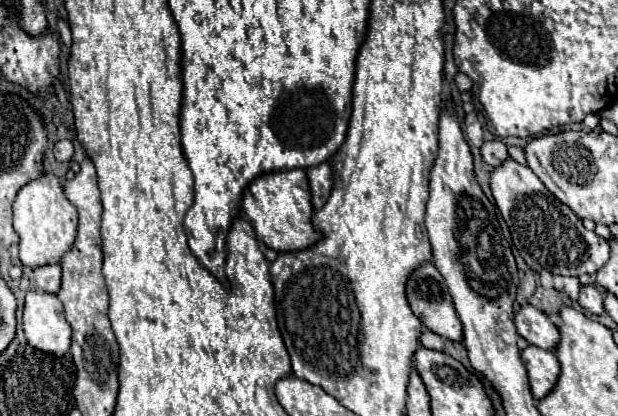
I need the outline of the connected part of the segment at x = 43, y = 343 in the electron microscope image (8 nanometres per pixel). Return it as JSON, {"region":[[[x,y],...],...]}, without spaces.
{"region":[[[40,289],[28,291],[24,301],[22,327],[28,345],[34,349],[56,357],[64,357],[68,353],[72,327],[68,327],[64,307],[56,295]]]}

